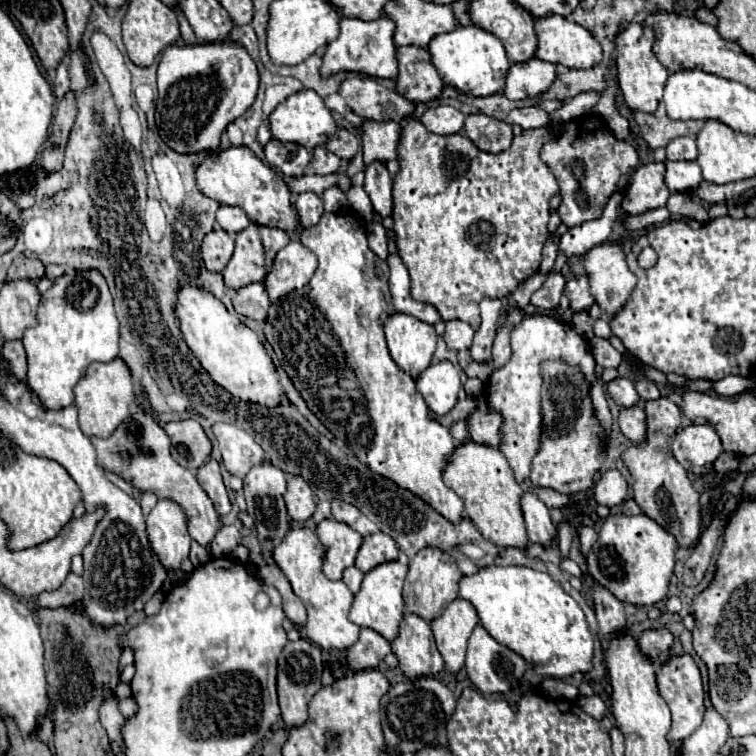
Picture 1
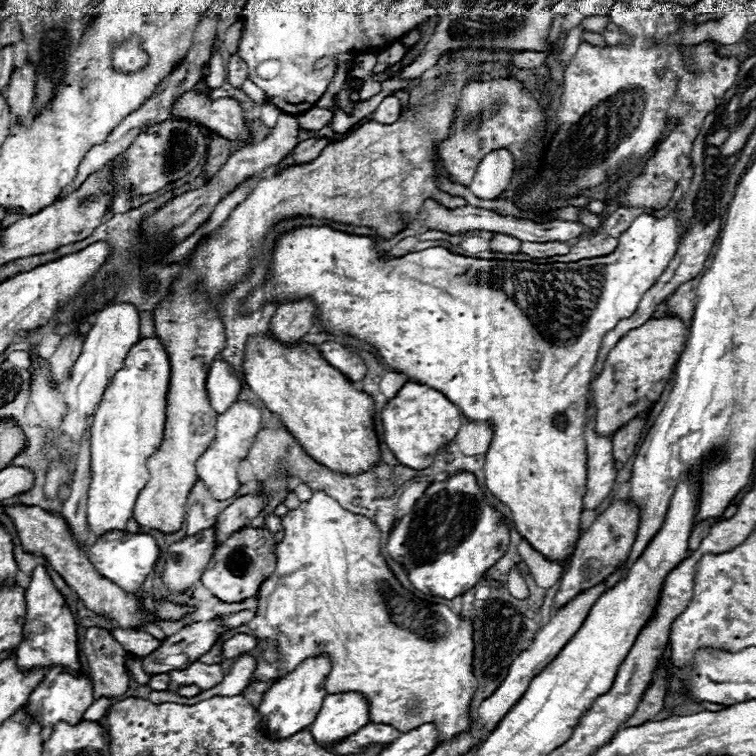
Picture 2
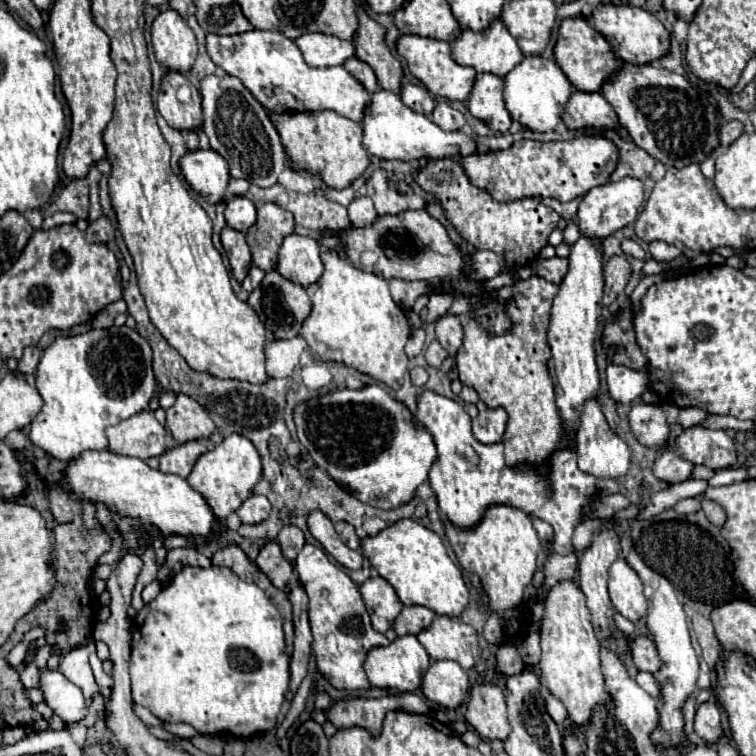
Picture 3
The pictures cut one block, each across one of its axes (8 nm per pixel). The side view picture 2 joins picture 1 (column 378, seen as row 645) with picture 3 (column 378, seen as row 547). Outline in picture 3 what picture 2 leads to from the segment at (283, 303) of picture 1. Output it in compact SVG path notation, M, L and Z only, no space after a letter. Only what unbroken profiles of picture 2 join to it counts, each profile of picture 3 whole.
M324 250L320 258L324 264L324 274L320 276L318 282L306 288L312 300L312 312L304 320L300 336L308 342L310 350L318 356L318 360L344 362L396 390L404 382L404 376L408 372L408 356L404 352L404 346L414 330L411 329L408 321L409 312L404 312L396 306L396 302L390 296L388 282L382 276L358 270L352 262L342 260L334 250Z

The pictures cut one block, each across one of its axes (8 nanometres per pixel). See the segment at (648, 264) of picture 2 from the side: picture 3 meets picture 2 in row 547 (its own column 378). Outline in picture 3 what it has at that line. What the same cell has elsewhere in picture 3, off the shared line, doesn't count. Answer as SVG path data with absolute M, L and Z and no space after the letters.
M398 520L380 530L376 536L362 538L362 554L368 558L370 566L374 566L378 574L392 584L404 606L418 604L452 618L460 616L470 600L462 572L450 560L442 538L414 520Z

